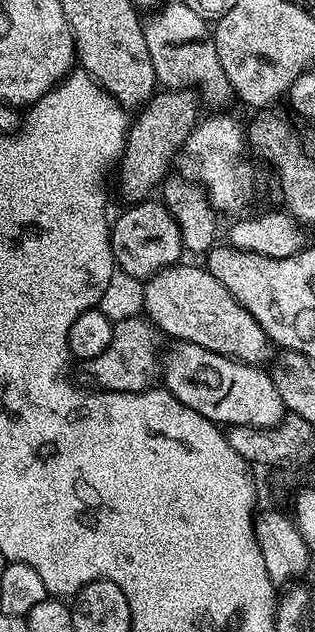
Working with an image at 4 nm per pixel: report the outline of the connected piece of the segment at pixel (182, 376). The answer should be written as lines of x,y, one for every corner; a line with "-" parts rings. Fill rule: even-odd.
174,341
172,345
173,351
163,358
163,386
187,408
225,428
254,426
268,430
281,425
287,413
285,405
277,385
260,365
235,362
219,352
199,348
199,344

